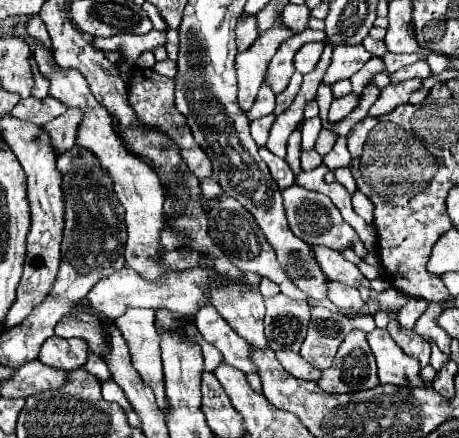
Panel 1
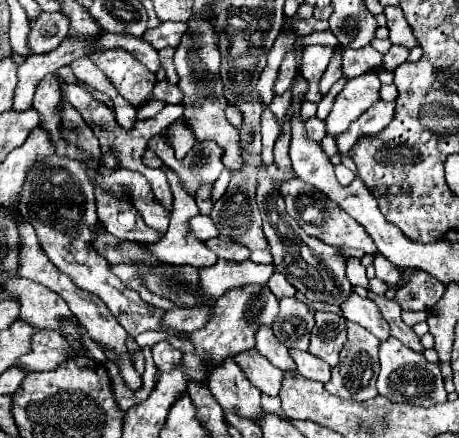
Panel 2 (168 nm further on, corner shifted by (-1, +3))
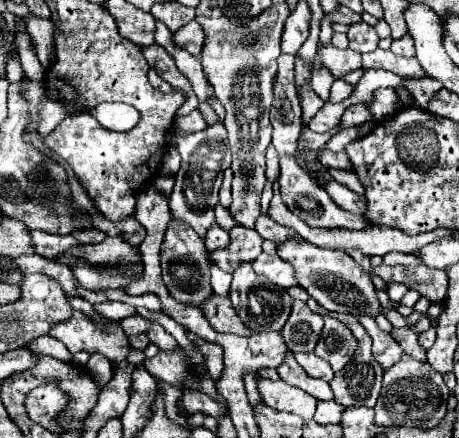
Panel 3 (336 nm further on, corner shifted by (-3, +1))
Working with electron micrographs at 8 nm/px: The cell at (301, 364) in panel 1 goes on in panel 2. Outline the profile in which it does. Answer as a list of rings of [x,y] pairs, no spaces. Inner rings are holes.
[[[289,349],[289,355],[293,357],[299,375],[313,379],[313,381],[321,381],[321,383],[329,381],[331,367],[325,361],[321,361],[319,357],[313,357],[311,353],[299,351],[299,349]]]

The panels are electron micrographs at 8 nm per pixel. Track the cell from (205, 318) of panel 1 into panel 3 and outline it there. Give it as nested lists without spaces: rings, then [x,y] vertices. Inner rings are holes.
[[[259,379],[259,391],[263,391],[263,403],[275,411],[299,415],[303,421],[309,421],[315,415],[317,399],[297,387],[283,381],[275,383],[271,379]]]

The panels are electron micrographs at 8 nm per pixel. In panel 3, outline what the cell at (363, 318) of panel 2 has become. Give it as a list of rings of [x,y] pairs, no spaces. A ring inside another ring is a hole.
[[[359,315],[359,321],[363,323],[363,327],[367,329],[367,333],[373,339],[373,357],[375,357],[375,361],[383,367],[383,371],[387,371],[387,367],[393,367],[401,359],[403,349],[395,343],[395,339],[391,339],[389,333],[383,333],[377,327],[373,317]]]

